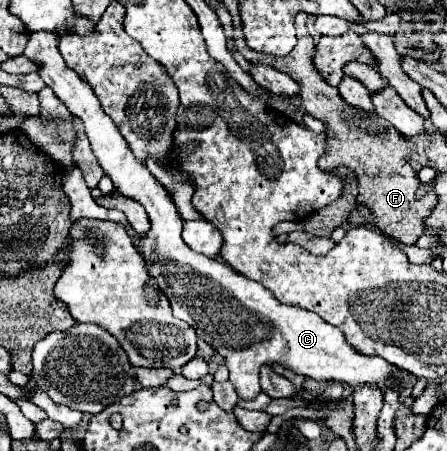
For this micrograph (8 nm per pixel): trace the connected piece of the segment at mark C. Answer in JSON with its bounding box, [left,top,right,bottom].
[24,31,412,401]

